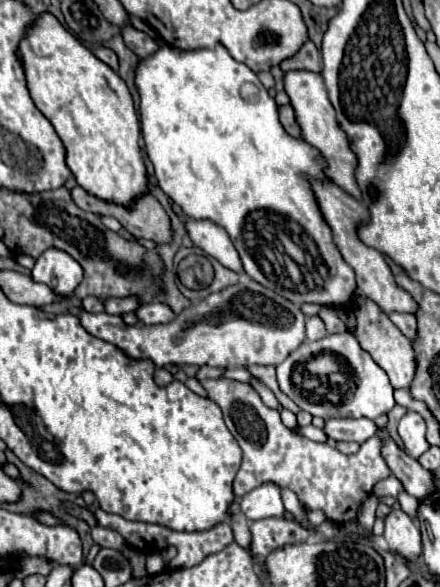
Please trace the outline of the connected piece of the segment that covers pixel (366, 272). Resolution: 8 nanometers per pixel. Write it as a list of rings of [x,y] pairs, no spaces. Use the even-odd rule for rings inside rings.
[[[307,177],[307,179],[309,179],[309,183],[311,183],[311,187],[313,187],[313,193],[315,193],[315,197],[317,197],[319,211],[321,211],[325,223],[327,223],[327,225],[331,227],[331,231],[333,231],[335,247],[339,249],[339,253],[341,253],[341,257],[345,259],[345,263],[355,271],[355,279],[357,279],[359,293],[365,295],[365,297],[369,297],[369,299],[373,299],[373,301],[375,301],[383,311],[387,311],[387,313],[391,313],[391,311],[415,313],[415,311],[417,311],[417,303],[413,301],[413,297],[411,297],[407,291],[403,291],[403,289],[399,289],[399,287],[395,285],[393,273],[391,273],[389,265],[385,263],[385,257],[383,257],[377,249],[365,245],[365,243],[357,237],[357,233],[355,233],[357,223],[359,223],[361,219],[367,219],[367,217],[369,217],[365,205],[363,205],[361,201],[357,201],[353,195],[345,193],[341,187],[337,187],[331,179],[311,179],[311,177]]]

